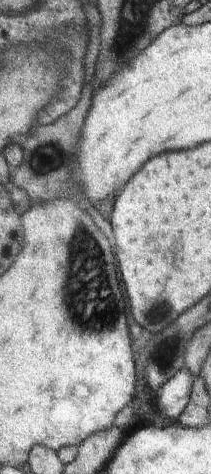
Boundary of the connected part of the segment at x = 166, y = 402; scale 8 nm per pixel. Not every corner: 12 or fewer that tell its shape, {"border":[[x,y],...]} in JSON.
{"border":[[185,368],[164,384],[159,408],[178,419],[189,406],[195,376]]}

